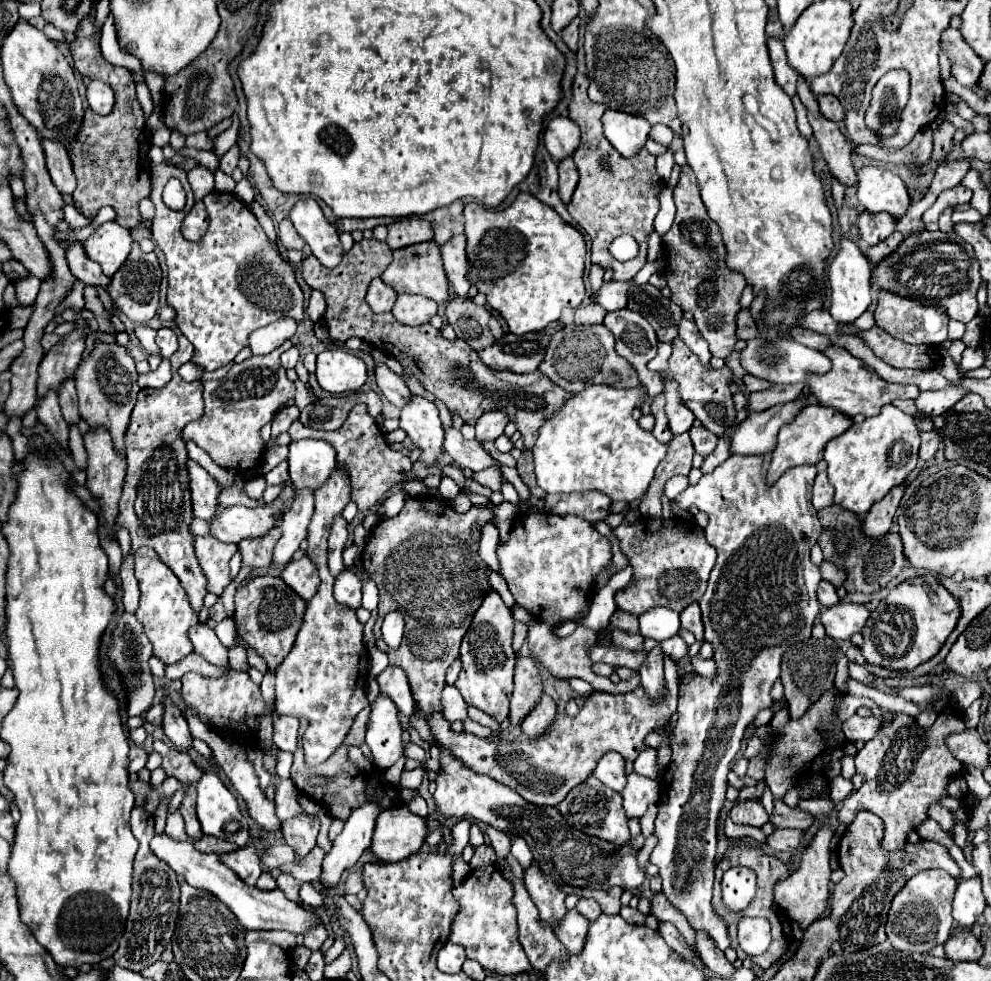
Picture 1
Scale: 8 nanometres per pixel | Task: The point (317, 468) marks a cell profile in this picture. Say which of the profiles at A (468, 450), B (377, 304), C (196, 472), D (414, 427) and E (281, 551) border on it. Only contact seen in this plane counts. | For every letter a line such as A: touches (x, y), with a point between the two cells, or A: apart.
A: apart
B: apart
C: apart
D: apart
E: touches (305, 488)

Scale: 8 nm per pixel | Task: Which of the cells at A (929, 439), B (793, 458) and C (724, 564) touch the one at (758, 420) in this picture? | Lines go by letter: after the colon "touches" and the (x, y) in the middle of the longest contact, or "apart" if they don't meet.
A: apart
B: touches (783, 425)
C: touches (750, 454)

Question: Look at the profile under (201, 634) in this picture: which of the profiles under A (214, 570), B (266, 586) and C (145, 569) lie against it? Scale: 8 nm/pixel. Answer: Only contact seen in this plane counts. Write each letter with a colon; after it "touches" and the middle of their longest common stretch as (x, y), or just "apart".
A: apart
B: apart
C: touches (190, 638)

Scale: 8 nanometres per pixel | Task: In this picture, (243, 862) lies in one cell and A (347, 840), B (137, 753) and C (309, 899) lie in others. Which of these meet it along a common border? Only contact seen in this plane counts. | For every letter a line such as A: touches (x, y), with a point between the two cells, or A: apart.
A: apart
B: apart
C: apart

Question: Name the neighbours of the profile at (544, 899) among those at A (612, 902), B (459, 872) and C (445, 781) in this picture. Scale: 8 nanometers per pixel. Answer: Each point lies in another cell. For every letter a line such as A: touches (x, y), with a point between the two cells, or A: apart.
A: touches (562, 889)
B: apart
C: touches (544, 874)

